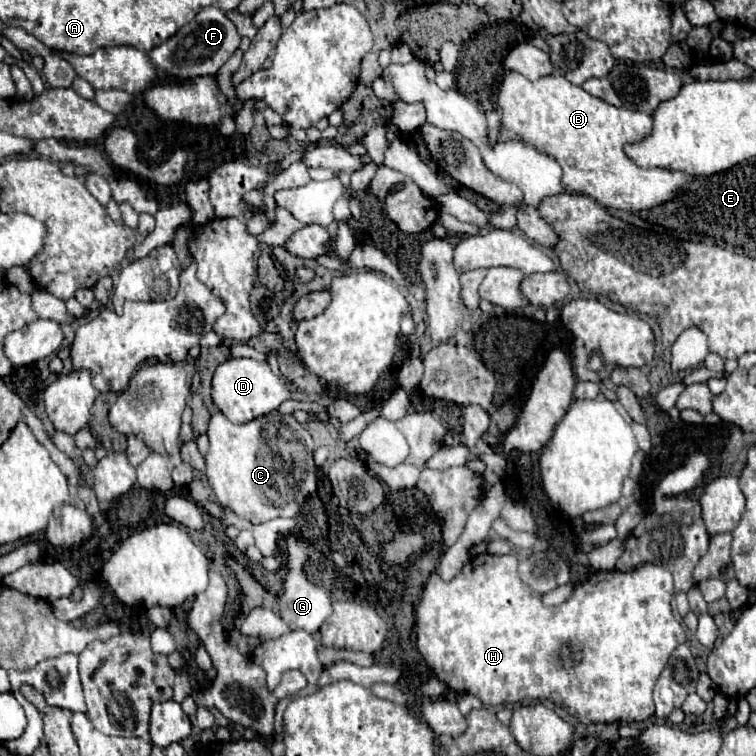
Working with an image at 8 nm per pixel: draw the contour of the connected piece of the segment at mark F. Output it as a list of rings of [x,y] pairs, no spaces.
[[[219,6],[201,8],[195,18],[185,24],[175,36],[165,40],[147,52],[153,64],[159,64],[161,72],[175,78],[197,78],[197,76],[215,76],[217,70],[229,60],[229,56],[239,48],[241,36],[237,34],[235,24],[225,16]]]

